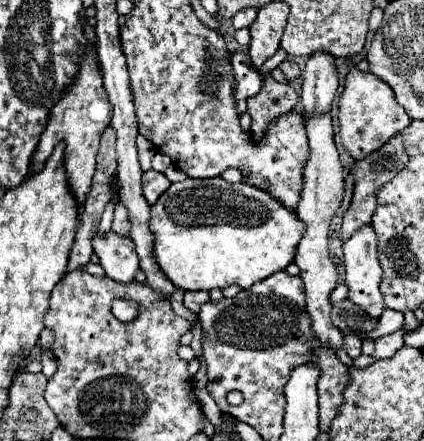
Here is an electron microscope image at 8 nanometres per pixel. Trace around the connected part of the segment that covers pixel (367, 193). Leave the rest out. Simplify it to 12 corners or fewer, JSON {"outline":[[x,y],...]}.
{"outline":[[402,136],[354,166],[342,240],[370,224],[376,190],[406,162]]}

